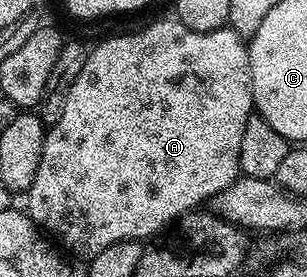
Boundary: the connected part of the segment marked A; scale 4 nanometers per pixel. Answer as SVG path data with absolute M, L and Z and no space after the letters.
M177 20L170 21L151 22L136 34L119 34L116 38L105 39L100 46L92 45L85 60L85 68L81 68L77 80L73 80L65 96L65 108L61 108L57 124L50 126L44 133L41 164L37 164L37 176L33 176L33 184L27 189L25 210L35 225L46 231L64 251L72 250L73 253L80 254L83 260L90 260L97 252L109 248L109 244L117 244L121 240L137 242L154 239L182 214L202 207L213 195L229 188L235 183L235 179L240 177L241 136L245 133L245 120L249 120L255 104L251 91L248 43L236 30L230 28L213 32L193 32Z

